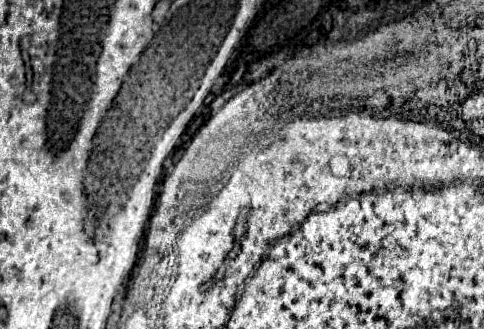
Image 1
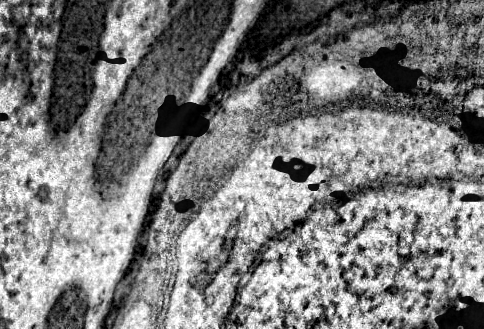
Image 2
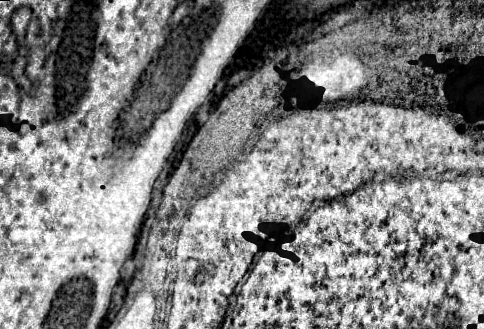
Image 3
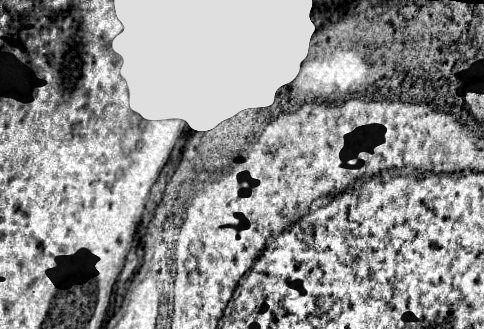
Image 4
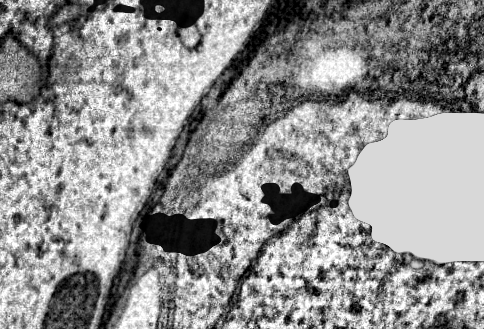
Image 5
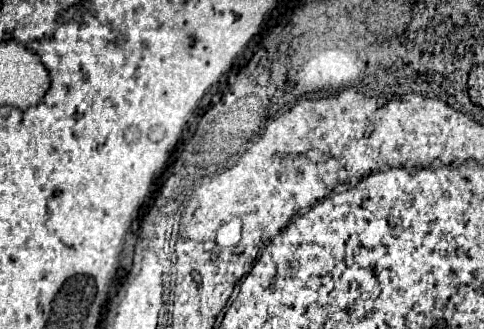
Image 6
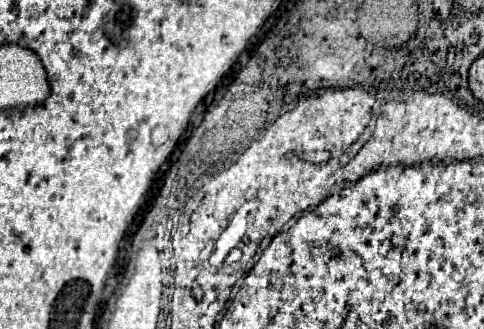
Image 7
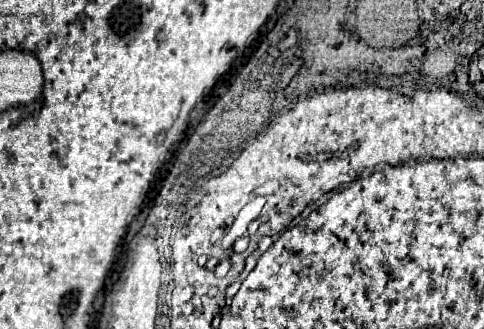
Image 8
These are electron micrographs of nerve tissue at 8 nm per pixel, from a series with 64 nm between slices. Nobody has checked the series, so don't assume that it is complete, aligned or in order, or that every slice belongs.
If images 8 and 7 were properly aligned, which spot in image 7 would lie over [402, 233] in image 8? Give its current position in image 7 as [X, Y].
[402, 233]

